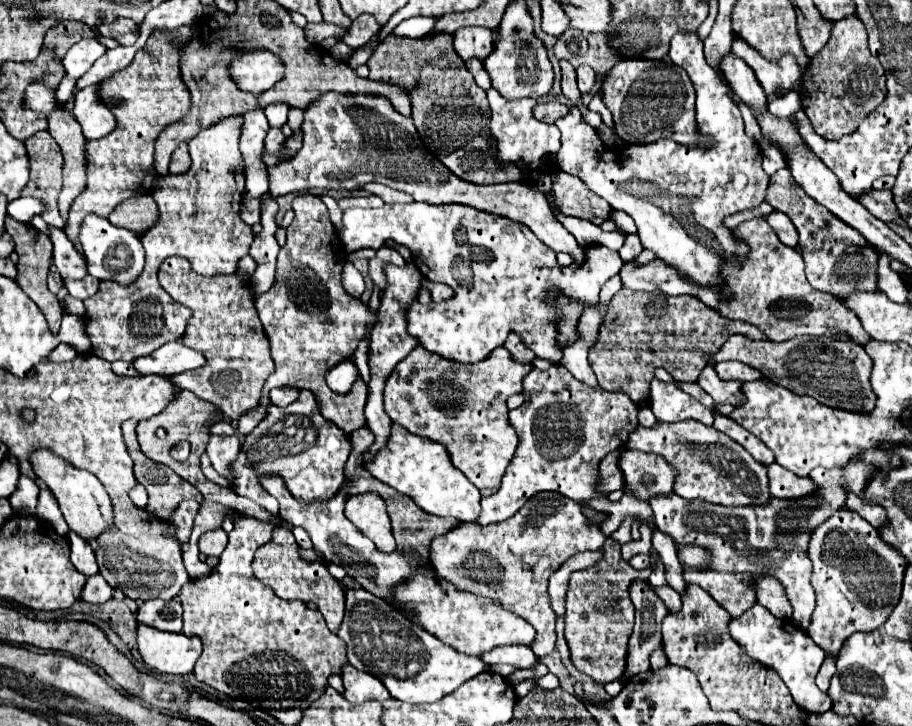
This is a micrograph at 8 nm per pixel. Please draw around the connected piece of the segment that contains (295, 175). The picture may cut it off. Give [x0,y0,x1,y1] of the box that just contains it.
[269,92,587,264]

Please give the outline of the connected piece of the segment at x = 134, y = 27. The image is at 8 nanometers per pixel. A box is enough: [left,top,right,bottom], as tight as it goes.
[99,18,139,46]

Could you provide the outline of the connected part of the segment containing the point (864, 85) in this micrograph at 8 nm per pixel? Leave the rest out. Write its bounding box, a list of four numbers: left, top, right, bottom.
[801,16,887,140]

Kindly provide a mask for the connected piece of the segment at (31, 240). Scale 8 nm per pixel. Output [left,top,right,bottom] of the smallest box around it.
[5,216,61,334]

